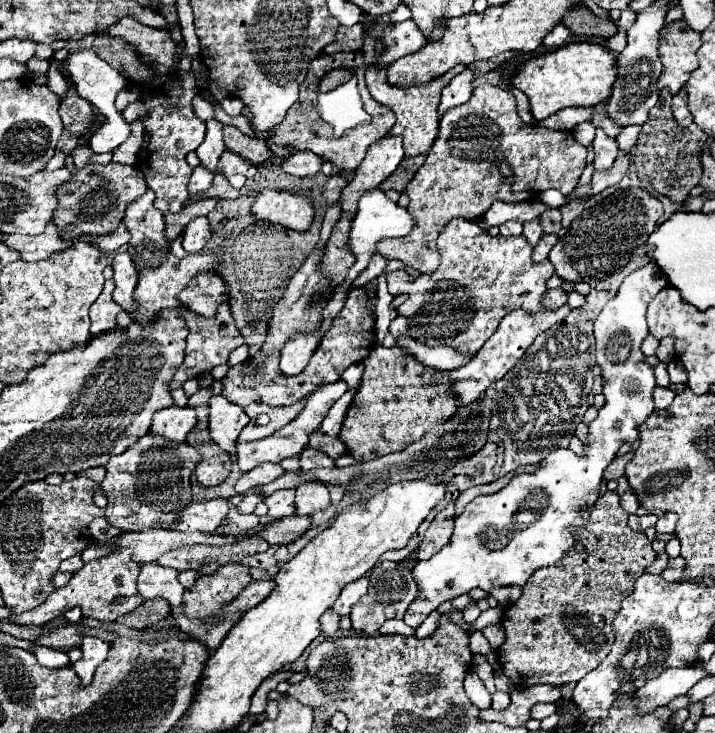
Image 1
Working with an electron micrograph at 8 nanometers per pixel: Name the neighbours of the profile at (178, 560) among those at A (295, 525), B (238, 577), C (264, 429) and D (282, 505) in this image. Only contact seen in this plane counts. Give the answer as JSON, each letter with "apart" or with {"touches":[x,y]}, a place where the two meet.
{"A":{"touches":[263,539]},"B":{"touches":[219,567]},"C":"apart","D":"apart"}

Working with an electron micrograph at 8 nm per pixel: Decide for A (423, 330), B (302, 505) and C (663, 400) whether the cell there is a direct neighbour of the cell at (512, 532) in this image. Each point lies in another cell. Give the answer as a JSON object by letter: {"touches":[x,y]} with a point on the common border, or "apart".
{"A":"apart","B":"apart","C":{"touches":[652,397]}}

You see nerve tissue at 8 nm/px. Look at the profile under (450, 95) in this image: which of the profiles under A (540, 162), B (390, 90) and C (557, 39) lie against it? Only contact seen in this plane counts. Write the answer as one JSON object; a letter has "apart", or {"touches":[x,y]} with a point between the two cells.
{"A":{"touches":[459,105]},"B":{"touches":[443,89]},"C":"apart"}

